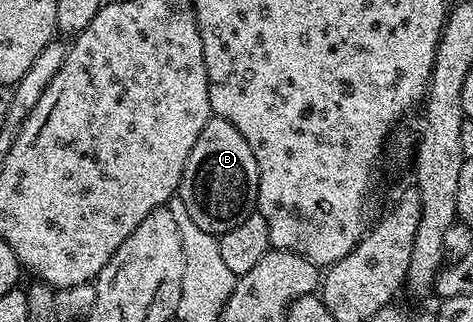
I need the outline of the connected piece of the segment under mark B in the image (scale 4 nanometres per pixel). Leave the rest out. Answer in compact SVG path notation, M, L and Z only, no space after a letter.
M210 117L203 132L199 132L199 140L195 140L195 148L191 148L191 156L187 156L181 183L177 185L177 194L183 200L183 208L187 208L187 216L191 216L203 232L226 234L256 211L258 188L255 156L251 156L251 148L239 128L222 118Z

